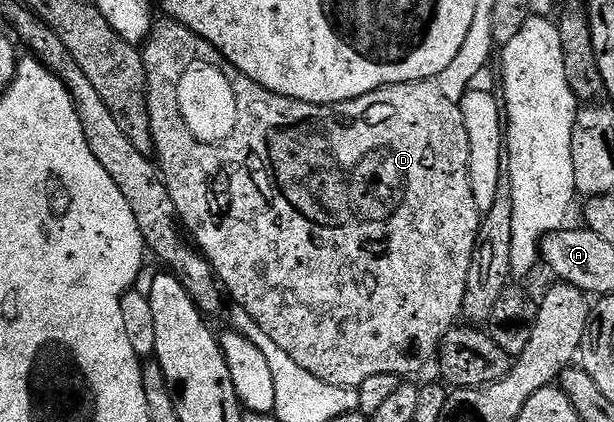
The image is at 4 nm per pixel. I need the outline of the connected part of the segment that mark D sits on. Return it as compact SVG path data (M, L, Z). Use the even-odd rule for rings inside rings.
M165 18L163 22L157 22L153 26L152 32L148 34L148 38L142 47L146 81L148 82L148 112L150 113L150 133L152 134L154 159L158 164L160 178L163 179L166 189L170 193L170 201L174 201L174 209L183 230L191 238L192 235L196 238L197 244L195 243L195 246L200 254L208 260L209 265L212 266L215 278L222 284L223 290L229 296L232 294L236 298L234 300L235 306L242 307L246 313L250 313L250 317L256 324L270 337L274 337L274 345L278 345L278 349L290 353L290 357L294 357L294 361L298 361L298 365L302 365L302 369L306 369L306 373L314 373L314 377L318 377L318 381L326 381L326 385L358 389L362 385L362 381L367 381L370 377L378 377L378 373L412 377L408 375L422 370L431 359L433 362L437 358L440 342L444 340L445 333L457 326L464 310L466 277L470 273L470 261L476 248L476 234L480 228L482 218L478 205L474 205L474 189L470 189L470 173L468 172L468 166L470 165L470 137L466 133L466 121L462 121L459 103L448 100L442 94L442 89L438 89L435 81L426 79L380 87L376 91L371 91L362 97L351 99L345 103L303 103L302 101L294 101L290 97L270 93L266 89L262 89L262 85L250 81L250 77L246 77L241 71L234 69L234 65L230 65L230 61L226 61L226 57L222 57L222 53L218 53L218 49L214 45L210 45L210 41L198 37L198 33L186 29L186 25L175 23L169 18ZM192 127L200 127L200 131L204 135L199 135Z

